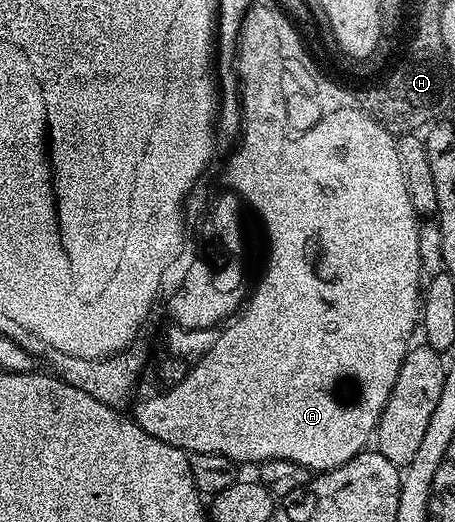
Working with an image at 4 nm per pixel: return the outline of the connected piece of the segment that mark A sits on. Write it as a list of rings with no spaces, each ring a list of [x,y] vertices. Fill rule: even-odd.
[[[270,57],[270,67],[268,69],[256,69],[256,71],[252,71],[252,83],[245,83],[242,86],[242,93],[244,93],[244,134],[240,137],[240,146],[236,149],[236,154],[233,155],[232,161],[228,161],[228,155],[224,152],[224,142],[228,139],[228,133],[224,129],[220,129],[220,127],[214,127],[209,133],[206,134],[206,160],[204,161],[204,165],[198,166],[197,170],[192,171],[191,176],[187,181],[184,182],[182,186],[182,195],[180,197],[180,214],[178,215],[178,229],[179,229],[179,243],[177,245],[177,249],[170,254],[170,256],[166,259],[166,263],[164,263],[164,269],[158,270],[158,276],[156,277],[156,293],[152,293],[150,295],[150,299],[148,300],[148,309],[143,309],[142,316],[138,322],[131,322],[127,326],[128,331],[126,331],[123,336],[119,338],[121,343],[144,343],[144,347],[140,349],[142,351],[142,359],[140,359],[140,365],[138,365],[138,371],[136,371],[136,375],[134,375],[134,381],[132,381],[132,385],[130,385],[130,389],[128,389],[128,393],[124,395],[124,400],[126,403],[135,403],[138,401],[142,401],[142,407],[134,407],[134,420],[138,423],[138,427],[142,427],[142,431],[146,431],[146,435],[154,435],[154,439],[162,439],[162,443],[170,443],[170,447],[178,447],[179,449],[183,449],[185,453],[209,453],[214,456],[224,456],[226,459],[233,461],[235,463],[241,463],[241,461],[245,461],[246,464],[255,466],[257,463],[261,461],[269,461],[270,459],[288,459],[290,463],[298,463],[302,467],[306,467],[307,469],[311,469],[316,473],[327,473],[329,469],[337,469],[338,467],[342,467],[347,463],[350,459],[354,459],[358,456],[359,453],[365,452],[366,446],[364,445],[373,440],[376,424],[380,421],[380,416],[382,415],[382,411],[386,407],[386,403],[390,399],[390,391],[394,391],[394,383],[398,379],[398,371],[402,367],[402,363],[406,359],[406,355],[408,354],[408,350],[410,348],[410,342],[413,340],[412,332],[417,332],[418,322],[422,317],[422,286],[419,279],[419,255],[418,255],[418,237],[419,237],[419,229],[421,226],[421,222],[418,220],[418,214],[414,205],[411,203],[410,199],[410,191],[407,190],[407,177],[403,173],[402,167],[402,159],[399,158],[399,151],[397,147],[397,138],[391,135],[391,132],[387,128],[384,128],[378,121],[375,120],[369,113],[365,113],[362,109],[354,109],[354,103],[358,101],[362,101],[360,97],[352,97],[350,94],[350,88],[346,85],[342,86],[330,79],[328,79],[328,75],[322,73],[318,80],[312,81],[312,85],[316,85],[316,89],[312,89],[312,93],[304,93],[304,97],[308,97],[308,101],[316,101],[316,109],[320,109],[320,113],[325,113],[326,119],[322,119],[322,123],[315,123],[314,127],[310,127],[308,125],[304,125],[304,121],[300,121],[300,129],[301,128],[310,128],[309,132],[293,132],[292,129],[289,128],[286,119],[286,95],[287,95],[287,87],[286,87],[286,73],[284,70],[284,65],[278,65],[278,63],[272,63],[272,57]],[[340,101],[348,101],[348,110],[343,112],[338,112],[335,115],[330,115],[332,109],[336,109],[336,105],[340,105]],[[240,181],[246,183],[248,187],[248,193],[246,190],[240,186]],[[228,201],[232,201],[232,205],[234,207],[234,218],[228,219],[228,215],[226,212],[222,211]],[[266,236],[268,236],[268,266],[264,269],[264,274],[260,277],[260,282],[256,285],[256,290],[252,289],[250,296],[247,298],[246,304],[239,310],[238,316],[229,324],[228,330],[226,328],[228,326],[225,325],[226,321],[218,320],[214,321],[214,323],[208,323],[208,325],[200,325],[200,327],[188,327],[188,325],[184,325],[184,323],[180,323],[178,321],[178,317],[176,317],[176,313],[174,313],[174,307],[172,307],[172,301],[183,293],[184,287],[186,287],[186,283],[188,283],[188,275],[190,275],[190,271],[196,267],[196,265],[204,265],[208,271],[210,271],[210,275],[216,279],[216,275],[220,275],[222,271],[226,271],[226,269],[232,269],[232,277],[234,277],[234,271],[238,271],[238,283],[240,283],[240,289],[248,289],[250,285],[250,273],[249,268],[254,266],[256,263],[256,256],[259,255],[259,247],[260,241]]]

